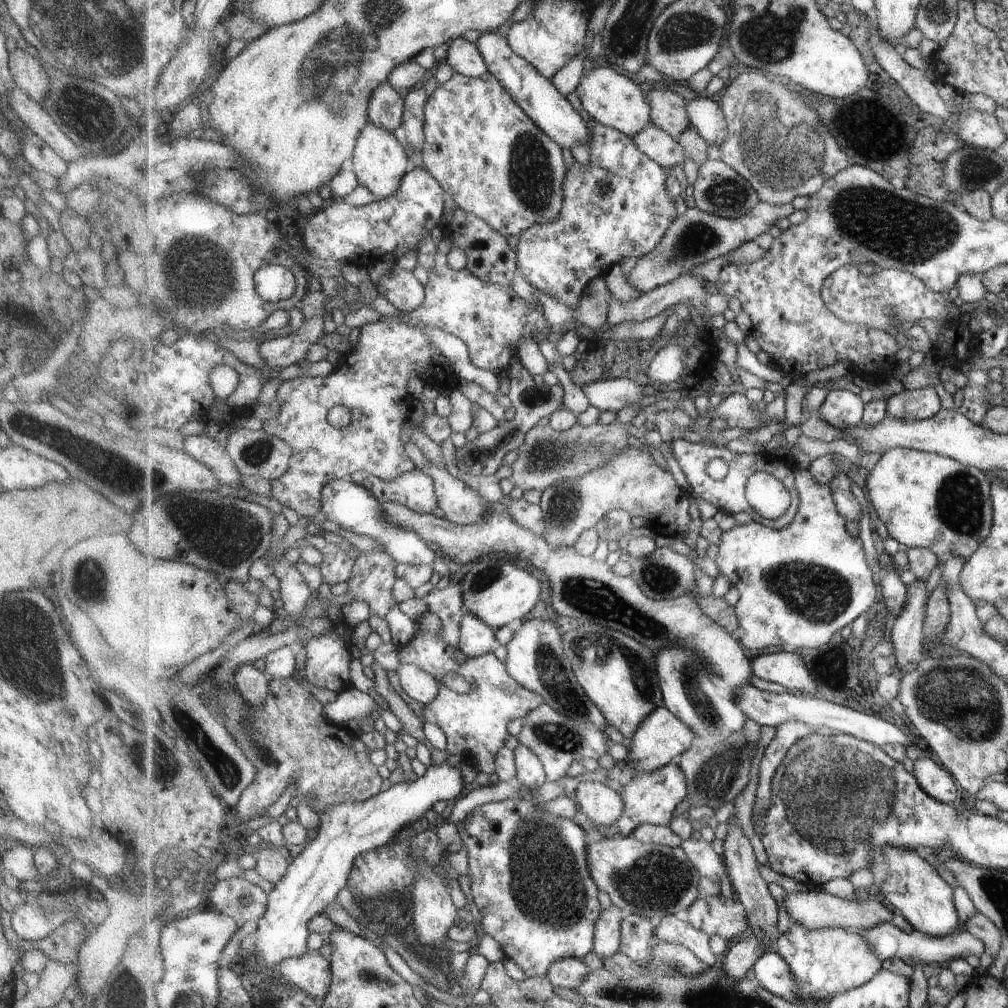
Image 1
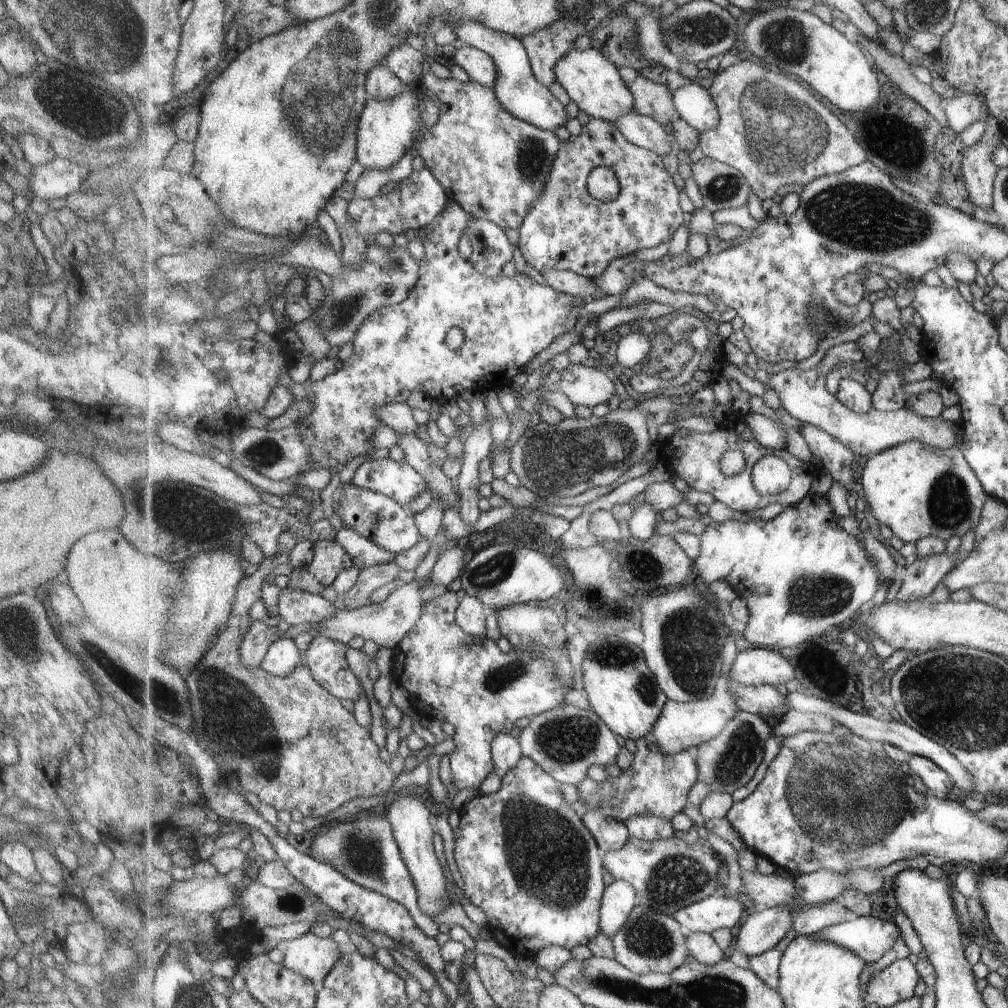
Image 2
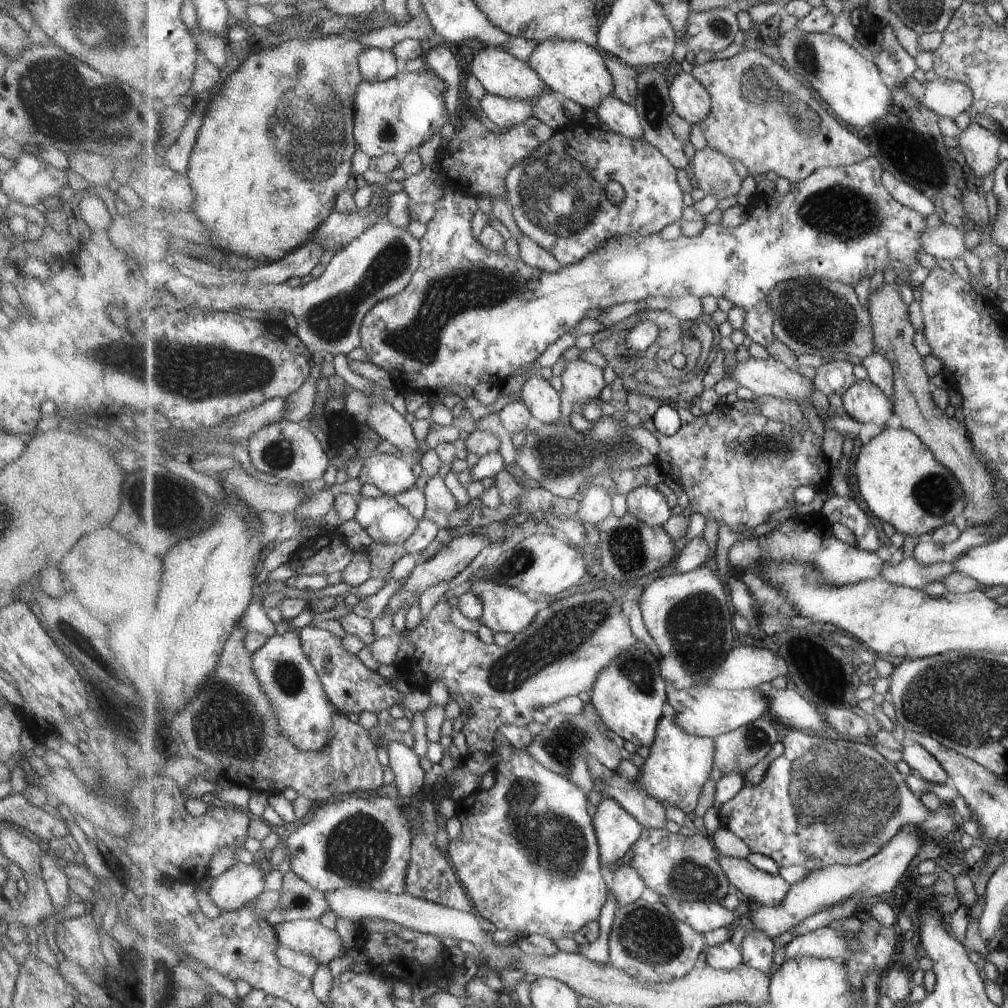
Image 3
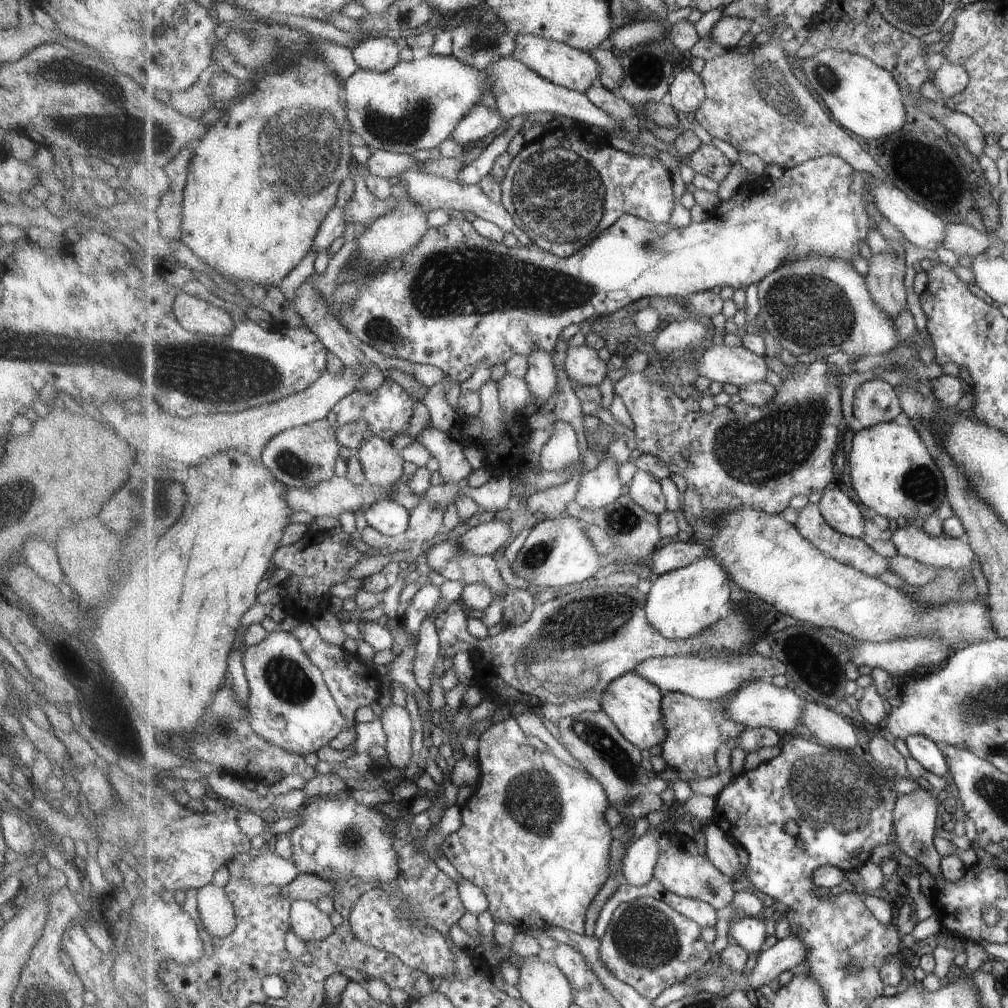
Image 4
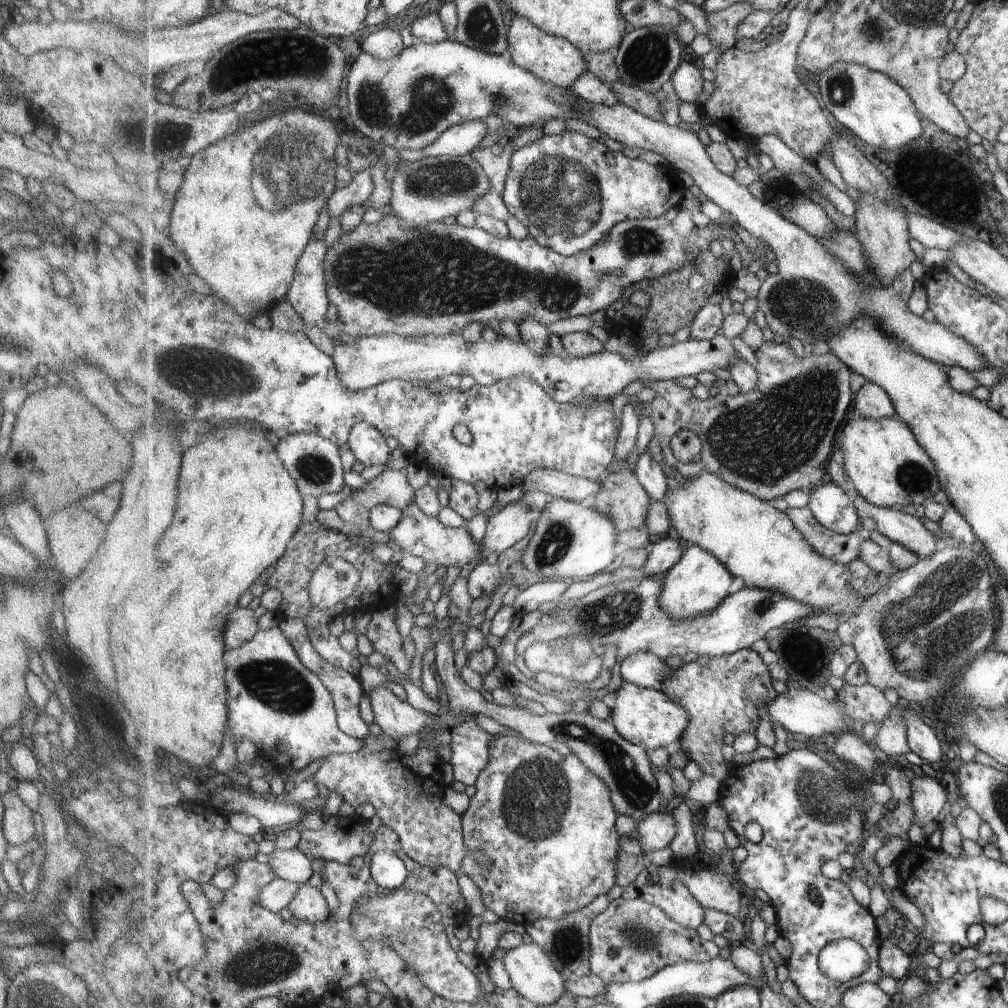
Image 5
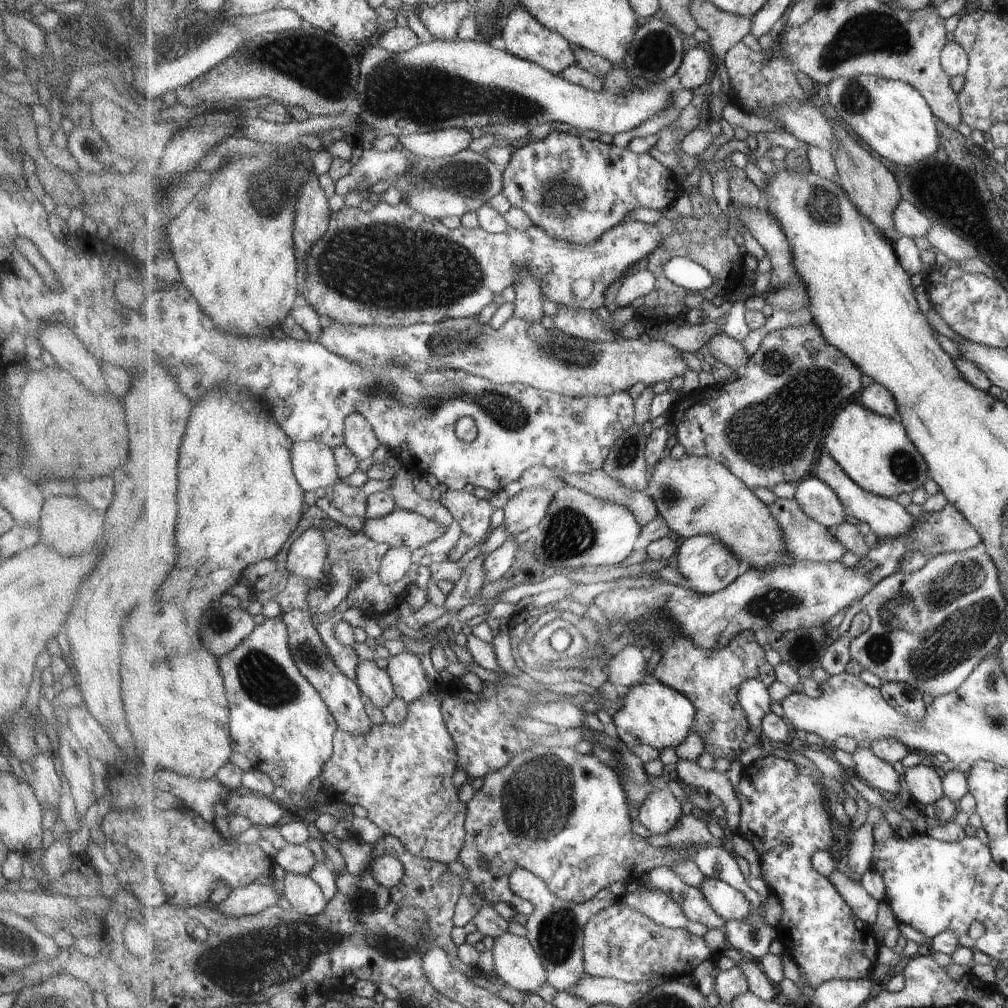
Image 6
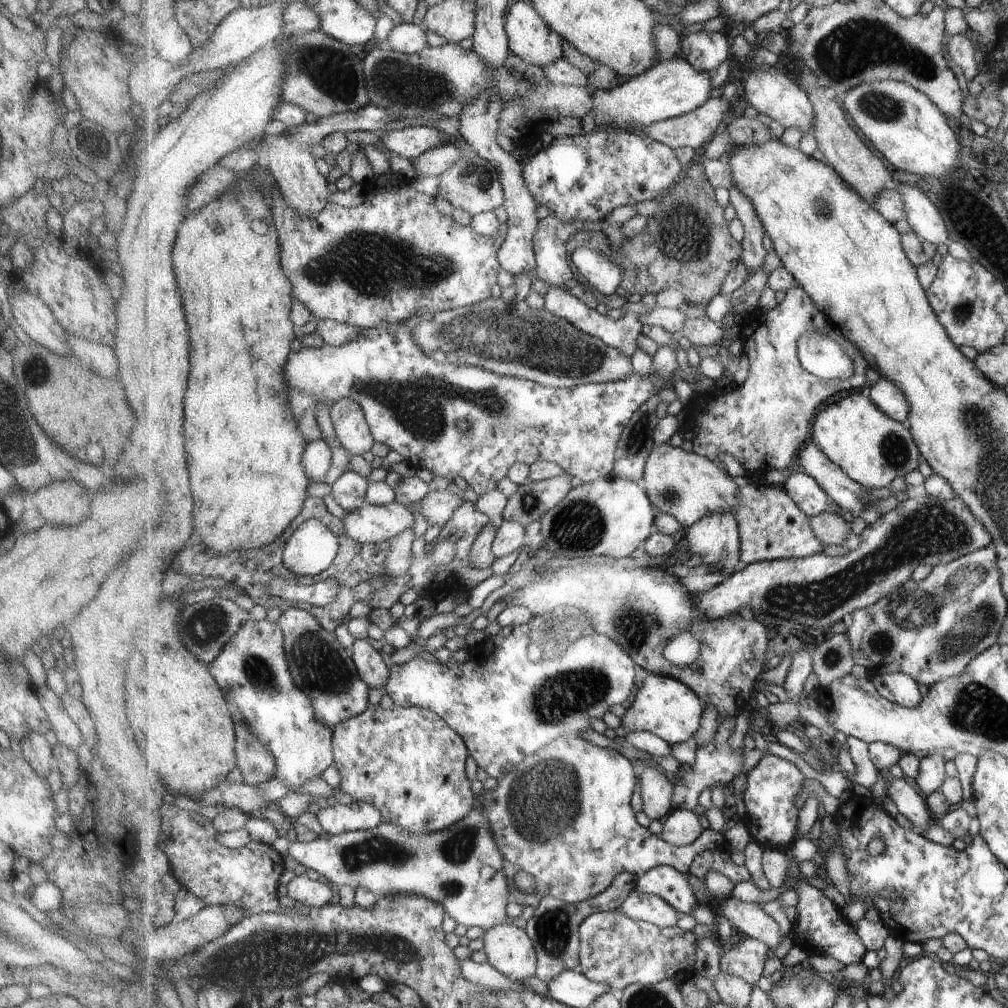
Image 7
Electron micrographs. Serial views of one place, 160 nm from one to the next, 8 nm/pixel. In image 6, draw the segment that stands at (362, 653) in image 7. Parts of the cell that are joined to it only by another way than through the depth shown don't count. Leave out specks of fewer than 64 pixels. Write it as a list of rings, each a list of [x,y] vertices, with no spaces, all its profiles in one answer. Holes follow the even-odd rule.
[[[375,658],[361,661],[357,669],[357,684],[360,684],[362,694],[378,709],[385,708],[396,696],[396,690],[388,669],[379,668]]]

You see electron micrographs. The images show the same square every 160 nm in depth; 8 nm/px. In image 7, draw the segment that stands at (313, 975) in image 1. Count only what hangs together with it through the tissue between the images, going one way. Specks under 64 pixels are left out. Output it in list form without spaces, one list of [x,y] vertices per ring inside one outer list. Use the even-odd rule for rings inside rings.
[[[306,874],[294,876],[283,892],[294,901],[311,908],[321,908],[333,900],[331,884],[320,877],[311,878]]]

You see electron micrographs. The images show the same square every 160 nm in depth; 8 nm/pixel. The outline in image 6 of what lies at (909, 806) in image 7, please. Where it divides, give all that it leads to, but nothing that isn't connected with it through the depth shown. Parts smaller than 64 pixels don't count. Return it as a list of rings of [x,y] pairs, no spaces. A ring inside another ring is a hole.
[[[871,747],[857,748],[852,756],[855,773],[865,784],[888,797],[899,794],[901,778],[890,762],[879,758]]]

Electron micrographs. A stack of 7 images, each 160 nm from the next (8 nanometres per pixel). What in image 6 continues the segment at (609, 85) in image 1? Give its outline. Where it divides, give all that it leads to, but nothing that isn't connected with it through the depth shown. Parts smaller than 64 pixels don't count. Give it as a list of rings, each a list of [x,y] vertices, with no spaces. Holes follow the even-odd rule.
[[[520,6],[511,12],[502,28],[504,48],[522,59],[533,61],[553,74],[560,75],[563,71],[578,64],[575,47],[560,33],[542,25],[527,9]]]

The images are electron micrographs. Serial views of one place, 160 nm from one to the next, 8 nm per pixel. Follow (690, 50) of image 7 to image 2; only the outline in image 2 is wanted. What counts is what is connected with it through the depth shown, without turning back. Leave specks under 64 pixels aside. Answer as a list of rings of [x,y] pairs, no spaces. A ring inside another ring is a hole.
[[[694,81],[683,85],[672,93],[676,110],[700,133],[714,129],[720,122],[717,103],[710,92]]]

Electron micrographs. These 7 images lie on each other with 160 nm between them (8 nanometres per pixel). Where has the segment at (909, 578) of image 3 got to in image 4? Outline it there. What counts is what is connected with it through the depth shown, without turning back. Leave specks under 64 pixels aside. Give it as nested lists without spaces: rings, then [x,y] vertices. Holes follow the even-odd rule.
[[[809,503],[809,506],[800,509],[794,525],[799,529],[801,536],[811,541],[821,552],[831,558],[835,558],[835,560],[843,564],[852,566],[852,568],[857,568],[860,572],[868,574],[871,577],[883,576],[885,572],[890,572],[889,568],[891,568],[891,562],[889,562],[887,557],[879,554],[879,552],[875,552],[871,546],[868,546],[867,542],[865,542],[865,538],[859,539],[846,536],[834,530],[827,524],[827,520],[823,518],[818,504]]]

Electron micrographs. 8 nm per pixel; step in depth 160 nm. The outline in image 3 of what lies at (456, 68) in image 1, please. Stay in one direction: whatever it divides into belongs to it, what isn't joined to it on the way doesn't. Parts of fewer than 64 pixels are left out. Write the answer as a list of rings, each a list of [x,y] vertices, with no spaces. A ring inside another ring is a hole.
[[[486,46],[473,56],[470,62],[471,72],[482,84],[486,93],[501,95],[502,97],[519,97],[520,99],[533,99],[535,102],[541,98],[541,93],[547,88],[546,82],[538,75],[535,69],[527,62],[518,60],[509,51],[501,48]]]

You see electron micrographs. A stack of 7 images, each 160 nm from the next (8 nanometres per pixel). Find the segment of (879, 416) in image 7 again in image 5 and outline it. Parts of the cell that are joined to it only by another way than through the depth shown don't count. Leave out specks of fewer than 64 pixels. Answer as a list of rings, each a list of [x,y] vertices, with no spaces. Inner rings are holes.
[[[853,411],[841,433],[844,469],[850,476],[857,494],[872,505],[889,508],[905,508],[909,504],[921,506],[942,489],[936,462],[929,456],[928,450],[920,443],[913,429],[899,416],[884,419],[870,419],[860,412]]]

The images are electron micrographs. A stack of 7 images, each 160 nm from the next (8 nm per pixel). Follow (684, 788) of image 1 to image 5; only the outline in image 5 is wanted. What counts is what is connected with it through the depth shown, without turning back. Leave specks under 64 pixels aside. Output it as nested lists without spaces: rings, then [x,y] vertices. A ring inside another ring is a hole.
[[[741,649],[720,657],[695,656],[695,659],[675,670],[659,690],[684,707],[691,717],[688,729],[680,740],[687,758],[696,763],[703,774],[723,782],[731,771],[723,756],[723,746],[736,735],[754,733],[759,719],[763,718],[758,702],[768,704],[778,694],[773,688],[771,666],[765,664],[753,650]]]

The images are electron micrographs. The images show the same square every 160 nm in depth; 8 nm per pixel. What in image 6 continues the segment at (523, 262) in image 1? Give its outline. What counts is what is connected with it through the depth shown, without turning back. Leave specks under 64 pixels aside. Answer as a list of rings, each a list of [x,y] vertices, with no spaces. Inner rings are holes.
[[[553,131],[544,139],[539,139],[535,142],[525,141],[524,143],[519,144],[516,151],[511,154],[508,165],[505,166],[503,178],[503,192],[506,194],[506,197],[511,201],[512,206],[516,206],[527,214],[533,225],[542,228],[545,232],[548,232],[550,235],[558,238],[559,240],[570,242],[572,245],[582,245],[583,247],[591,247],[592,245],[597,244],[597,242],[601,240],[607,232],[627,221],[629,214],[631,214],[631,210],[635,210],[635,208],[639,207],[657,210],[671,207],[673,206],[675,200],[677,200],[677,197],[681,196],[683,193],[680,180],[677,176],[669,170],[669,168],[665,168],[663,164],[657,162],[657,160],[655,160],[653,156],[650,156],[648,152],[634,154],[626,147],[619,148],[619,146],[615,146],[615,144],[611,142],[604,143],[603,139],[591,140],[581,136],[572,136],[568,133],[560,133],[559,131]]]

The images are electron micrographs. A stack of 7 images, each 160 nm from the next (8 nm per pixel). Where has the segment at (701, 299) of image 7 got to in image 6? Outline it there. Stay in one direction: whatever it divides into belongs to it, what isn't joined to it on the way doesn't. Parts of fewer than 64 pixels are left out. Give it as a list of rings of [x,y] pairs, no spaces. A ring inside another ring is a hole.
[[[697,188],[691,192],[689,198],[691,199],[693,208],[693,218],[685,217],[680,221],[677,219],[673,221],[675,230],[670,236],[666,237],[664,243],[660,246],[656,252],[648,259],[645,259],[643,263],[637,264],[632,269],[633,271],[646,271],[650,270],[657,277],[656,290],[658,299],[656,300],[656,306],[658,304],[675,303],[676,301],[683,301],[683,297],[688,293],[679,285],[676,285],[666,275],[664,264],[667,264],[672,258],[685,257],[693,262],[699,263],[704,266],[715,280],[715,283],[711,285],[707,290],[702,291],[703,298],[711,301],[717,296],[726,297],[730,293],[737,294],[742,287],[743,276],[746,276],[745,267],[743,267],[743,257],[739,246],[733,242],[733,239],[728,235],[729,222],[721,214],[721,207],[717,206],[715,198],[707,200],[703,198],[703,194],[699,192]]]

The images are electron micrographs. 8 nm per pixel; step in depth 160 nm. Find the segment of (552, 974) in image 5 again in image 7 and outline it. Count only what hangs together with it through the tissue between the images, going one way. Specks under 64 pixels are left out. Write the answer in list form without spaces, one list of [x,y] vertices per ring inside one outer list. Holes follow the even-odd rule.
[[[509,919],[485,931],[483,950],[489,963],[514,981],[536,976],[538,954],[532,937],[520,920]]]

